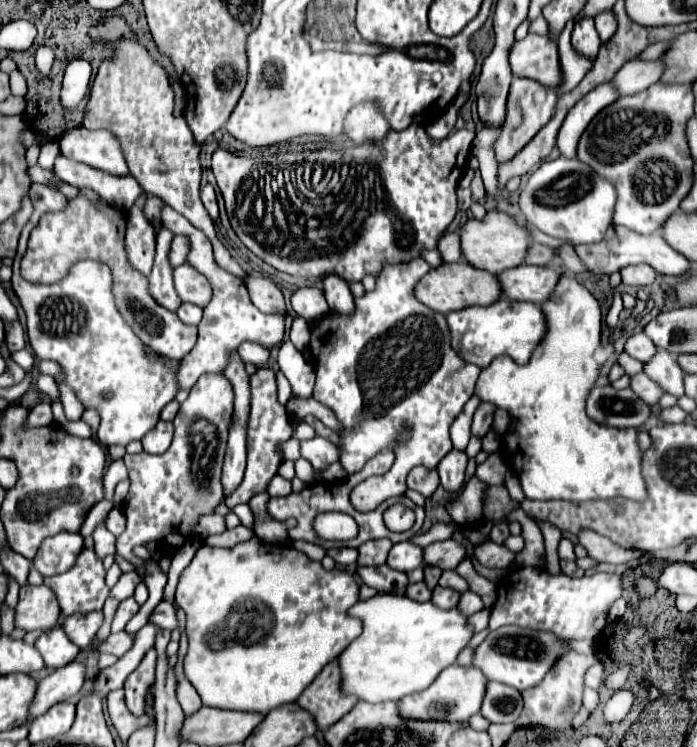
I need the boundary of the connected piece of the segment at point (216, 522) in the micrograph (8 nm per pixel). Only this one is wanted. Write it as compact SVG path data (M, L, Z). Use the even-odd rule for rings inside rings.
M212 514L200 520L200 526L196 526L196 534L200 536L210 536L210 534L222 534L226 530L226 520L224 516Z

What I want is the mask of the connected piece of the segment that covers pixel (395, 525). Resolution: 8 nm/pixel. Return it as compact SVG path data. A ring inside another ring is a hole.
M390 506L384 512L384 522L392 532L404 532L414 524L414 514L406 506Z

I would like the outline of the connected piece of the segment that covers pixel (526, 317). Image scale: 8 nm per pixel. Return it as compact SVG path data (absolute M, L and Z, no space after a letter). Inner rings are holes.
M500 298L490 306L470 306L448 312L446 318L452 330L452 346L466 362L472 362L480 368L486 368L498 356L510 356L514 362L526 364L548 332L546 316L538 304L510 298Z

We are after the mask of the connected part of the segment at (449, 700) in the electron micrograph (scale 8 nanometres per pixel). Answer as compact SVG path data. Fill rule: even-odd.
M458 664L448 666L448 670L444 670L436 678L436 682L432 682L432 686L428 686L422 692L404 696L400 700L400 714L404 714L404 718L438 718L438 720L466 722L470 716L480 712L480 706L486 694L486 684L488 684L488 678L476 666L470 666L470 668L458 666Z

